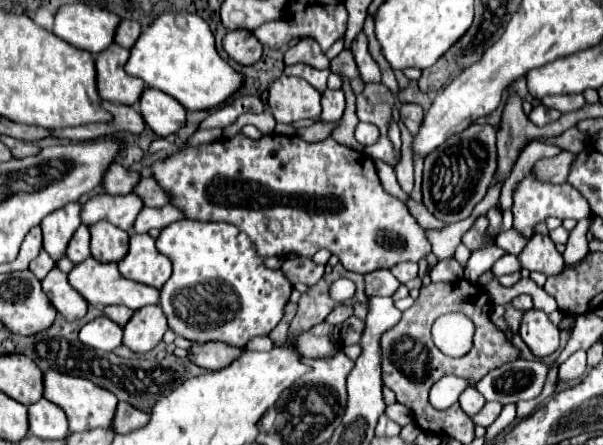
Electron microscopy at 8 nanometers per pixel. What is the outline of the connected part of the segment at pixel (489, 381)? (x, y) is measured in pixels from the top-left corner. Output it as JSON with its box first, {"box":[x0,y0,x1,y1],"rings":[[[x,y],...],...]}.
{"box":[476,360,548,404],"rings":[[[512,360],[502,368],[486,374],[476,390],[486,398],[500,404],[514,404],[518,400],[534,400],[540,396],[548,376],[548,366],[544,360]]]}

